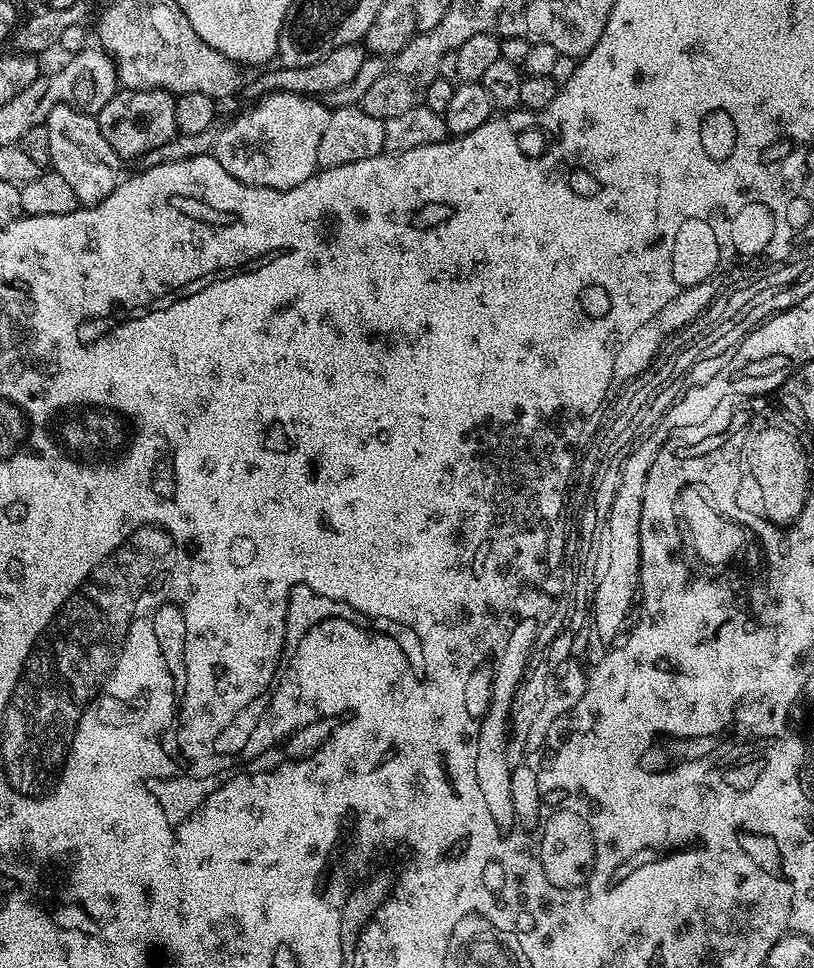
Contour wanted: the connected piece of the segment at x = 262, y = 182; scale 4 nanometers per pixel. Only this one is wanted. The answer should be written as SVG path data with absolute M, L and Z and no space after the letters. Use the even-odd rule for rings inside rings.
M269 92L257 99L253 108L245 110L241 116L236 116L229 122L225 128L221 127L218 131L216 144L213 146L211 155L215 156L218 163L222 166L222 170L226 170L226 174L230 174L234 178L238 178L241 184L253 184L259 188L273 188L274 190L286 190L298 186L302 182L306 182L306 178L310 178L318 170L318 142L322 142L322 134L326 130L326 122L330 122L332 112L325 101L320 98L311 96L299 96L290 92Z

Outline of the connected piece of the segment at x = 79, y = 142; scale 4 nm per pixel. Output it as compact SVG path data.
M61 106L50 110L46 127L50 134L51 167L74 189L81 205L87 206L102 202L122 179L120 164L122 158L102 138L95 115L82 112L79 108Z

